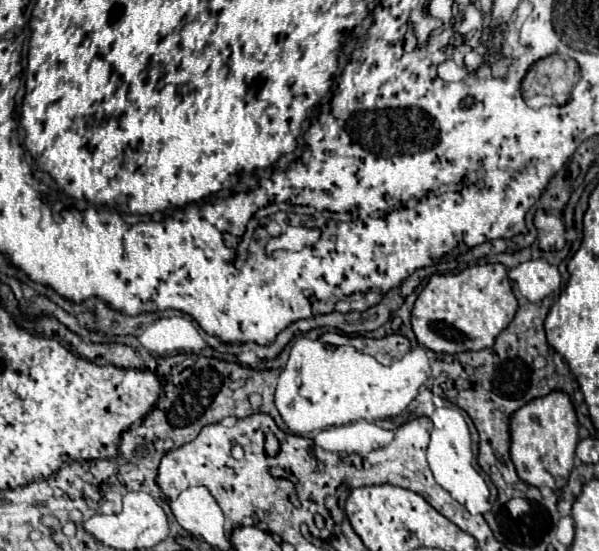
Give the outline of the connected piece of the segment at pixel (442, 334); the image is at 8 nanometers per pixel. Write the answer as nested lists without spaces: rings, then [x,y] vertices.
[[[481,264],[481,266],[469,266],[457,274],[431,276],[427,286],[421,290],[421,294],[415,300],[415,306],[411,312],[411,326],[421,346],[433,352],[457,354],[465,350],[483,350],[493,346],[497,334],[507,328],[515,312],[517,312],[517,300],[511,288],[511,280],[507,276],[507,268],[503,264]]]

